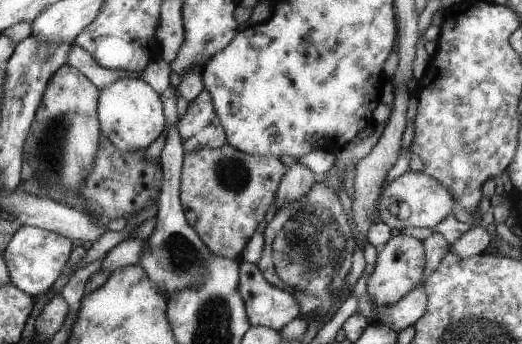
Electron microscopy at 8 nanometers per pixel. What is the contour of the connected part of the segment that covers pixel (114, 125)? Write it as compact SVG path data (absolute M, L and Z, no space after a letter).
M118 78L98 91L96 117L100 134L120 151L145 150L165 128L159 95L140 78Z

